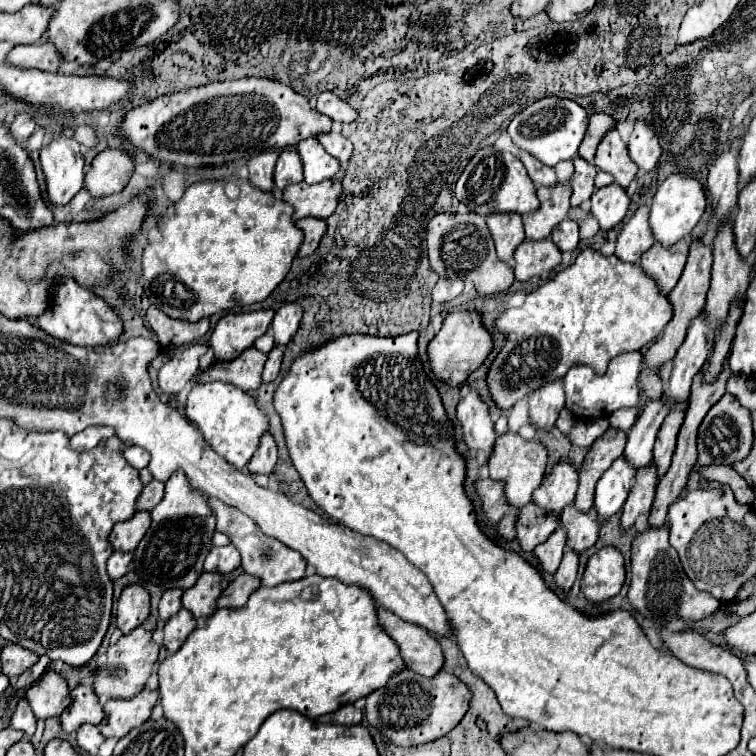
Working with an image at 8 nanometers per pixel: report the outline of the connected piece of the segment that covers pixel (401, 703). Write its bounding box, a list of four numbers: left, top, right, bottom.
[365,668,471,746]

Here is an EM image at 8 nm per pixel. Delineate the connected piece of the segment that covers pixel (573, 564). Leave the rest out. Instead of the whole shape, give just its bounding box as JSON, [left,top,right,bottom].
[555,550,579,592]

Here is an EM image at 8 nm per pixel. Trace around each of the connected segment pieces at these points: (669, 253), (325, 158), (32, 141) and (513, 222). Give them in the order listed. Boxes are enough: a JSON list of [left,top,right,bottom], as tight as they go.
[[641,240,689,294],[297,138,339,184],[26,127,45,153],[485,212,525,262]]

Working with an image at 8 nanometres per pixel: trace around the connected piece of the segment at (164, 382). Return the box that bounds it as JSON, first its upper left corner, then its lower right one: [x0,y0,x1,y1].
[159,344,207,396]

